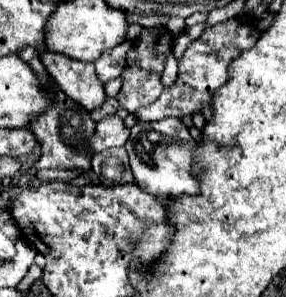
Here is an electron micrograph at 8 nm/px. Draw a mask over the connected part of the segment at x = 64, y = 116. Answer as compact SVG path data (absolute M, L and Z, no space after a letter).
M54 87L54 91L56 91L56 107L52 107L52 111L46 111L44 115L40 115L40 119L36 119L36 123L32 123L32 133L42 145L42 155L32 169L20 175L16 183L18 189L26 187L40 169L70 169L80 173L88 173L92 169L94 153L90 151L90 139L96 133L96 121L90 117L90 113L84 107L76 105L58 87Z

